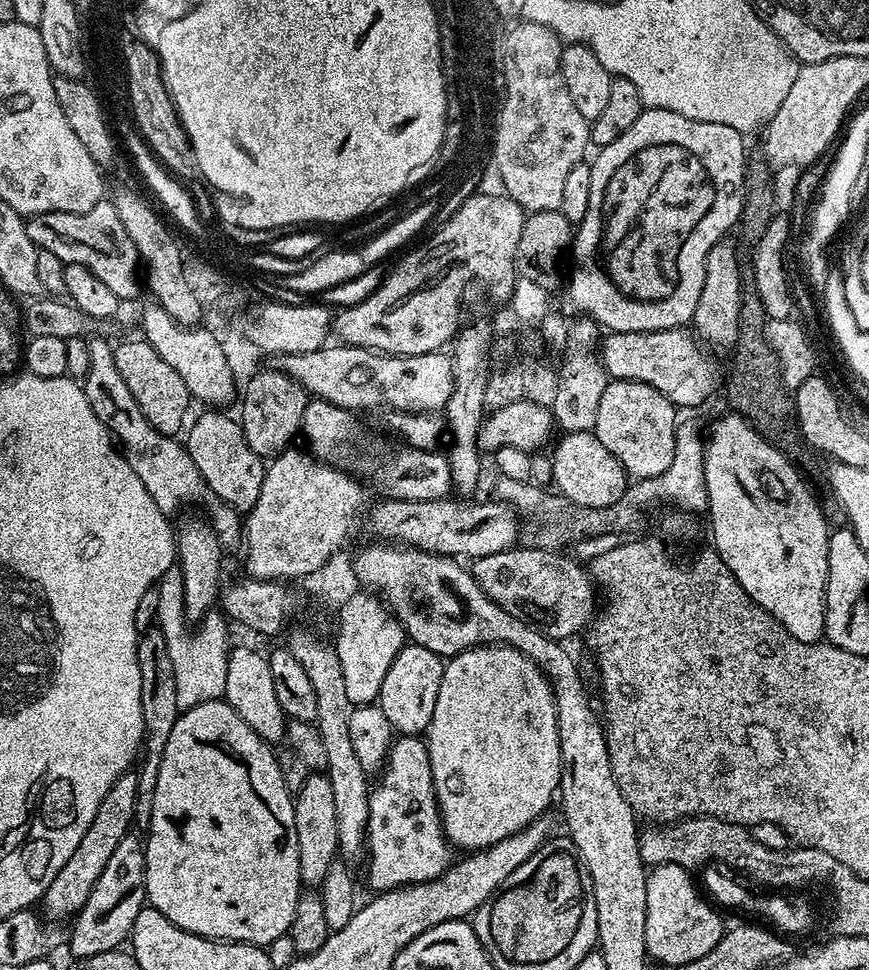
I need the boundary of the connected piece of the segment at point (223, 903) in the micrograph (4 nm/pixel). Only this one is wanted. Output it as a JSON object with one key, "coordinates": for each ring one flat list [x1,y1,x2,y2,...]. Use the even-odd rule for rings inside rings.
{"coordinates":[[227,700,202,702,193,708,181,711,174,722,174,730,170,730,170,738,166,738,166,750,162,754,162,766,158,766,158,786,154,786,154,802,150,822,146,829,148,840,143,841,146,858,146,882,144,894,147,903,157,908,174,926,192,932,196,936,204,936,207,940,221,942,239,942,267,946,274,938,289,935,294,922,294,906,298,906,298,898,302,891,300,871,298,870,298,830,294,830,293,793,286,790,282,782,282,770,276,761,277,753,273,745,267,744,229,705]]}

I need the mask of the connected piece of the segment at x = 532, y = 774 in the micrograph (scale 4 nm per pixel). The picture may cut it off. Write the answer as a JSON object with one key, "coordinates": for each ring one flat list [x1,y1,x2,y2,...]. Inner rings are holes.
{"coordinates":[[481,646,481,647,478,647,478,648,467,648,467,650,466,650,466,651,464,651,464,652,460,652,460,653,459,653,459,654,458,654,458,655,456,655,456,656,454,656,454,657,451,657,451,659,449,659,449,660,448,660,448,661,447,661,447,663,445,663,445,665,444,665,444,673,443,673,443,674,442,674,442,686,438,686,438,703,437,703,437,704,435,704,435,706,434,706,434,718,433,718,433,719,432,719,432,721,431,721,431,722,430,722,430,726,429,726,429,727,428,727,428,730,427,730,427,733,426,733,426,743,427,743,427,745,428,745,428,757,429,757,429,758,430,758,430,770,431,770,431,771,432,771,432,777,433,777,433,778,434,778,434,790,435,790,435,791,436,791,436,805,438,805,438,807,440,807,440,823,441,823,441,825,442,825,442,827,443,827,443,830,444,830,444,834,445,834,445,836,447,836,447,838,448,838,448,842,449,842,449,845,452,845,452,846,455,846,455,847,456,847,456,848,457,848,457,849,459,849,459,848,458,848,458,847,460,847,460,848,468,848,468,849,464,849,464,850,479,850,479,849,481,849,481,848,485,848,485,847,486,847,486,846,490,846,490,845,491,845,491,844,493,844,493,843,494,843,494,842,502,842,502,838,510,838,510,834,514,834,514,833,515,833,515,832,517,832,517,831,518,831,518,830,522,830,522,829,523,829,523,828,525,828,525,827,526,827,526,825,527,825,527,824,529,824,529,823,530,823,530,822,534,822,534,821,535,821,535,820,537,820,537,818,538,818,538,817,540,817,540,816,542,816,542,815,545,815,545,813,547,813,547,812,548,812,548,811,549,811,549,810,548,810,548,809,547,809,547,808,548,808,548,807,550,807,550,806,551,806,551,804,552,804,552,807,553,807,553,804,554,804,554,797,555,797,555,796,556,796,556,795,557,795,557,792,558,792,558,789,559,789,559,787,560,787,560,739,559,739,559,738,558,738,558,718,557,718,557,717,556,717,556,694,555,694,555,691,554,691,554,688,553,688,553,685,552,685,552,684,551,684,551,683,550,683,550,680,549,680,549,677,548,677,548,676,547,676,547,675,545,675,545,673,544,673,544,672,543,672,543,671,542,671,542,669,541,669,541,668,540,668,540,667,538,667,538,665,537,665,537,664,535,664,535,663,534,663,534,662,533,662,533,660,531,660,531,659,530,659,530,658,526,658,526,657,525,657,525,656,524,656,524,655,523,655,523,654,522,654,522,653,521,653,521,652,519,652,519,651,518,651,518,650,514,650,514,649,513,649,513,648,505,648,505,647,503,647,503,646]]}

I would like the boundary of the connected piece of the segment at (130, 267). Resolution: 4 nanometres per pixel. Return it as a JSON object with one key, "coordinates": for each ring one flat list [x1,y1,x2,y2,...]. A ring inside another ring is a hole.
{"coordinates":[[101,202,85,212,47,212,41,216,27,217,28,233,30,242,34,242,36,247,50,250,50,254,58,254,58,258,65,264,77,264,86,266,102,282,106,282,106,287,114,290,114,294,122,302,128,302,128,299,136,292,136,276,138,280,138,257,134,242,130,242,130,234,126,234,126,226,118,218,118,210,114,210,111,202]]}

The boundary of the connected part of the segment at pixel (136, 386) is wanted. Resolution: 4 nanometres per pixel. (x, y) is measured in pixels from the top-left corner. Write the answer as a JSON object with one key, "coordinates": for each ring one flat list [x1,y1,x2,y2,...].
{"coordinates":[[143,338,117,343,114,347,114,366,118,366,118,374,122,374,122,379,125,380,130,394,134,394,134,402,138,402,142,414,146,414,146,422,150,422,150,426,154,426,154,430,158,430,164,436,176,436,179,428,181,427,181,431,185,427,186,421,189,419,188,404,190,405,186,382,182,382,182,377,158,355,158,350,154,350,154,346,150,346,148,341]]}

